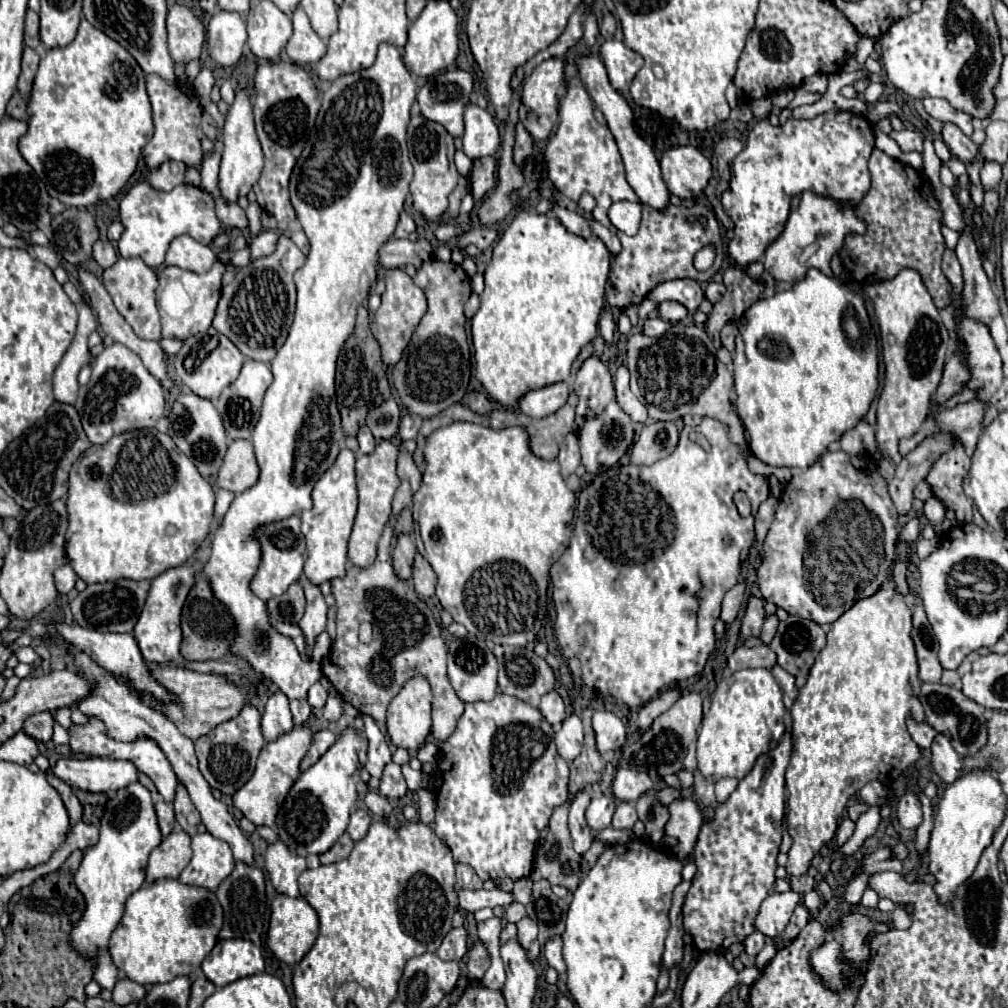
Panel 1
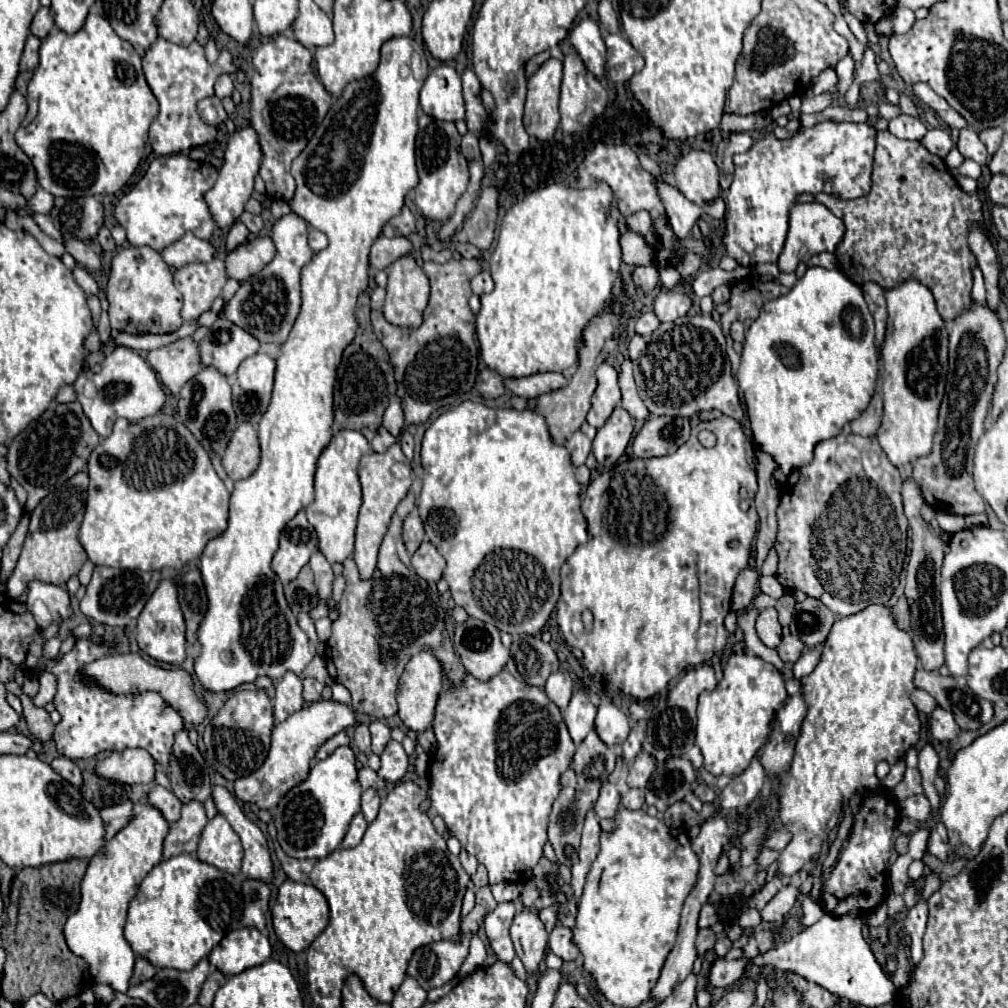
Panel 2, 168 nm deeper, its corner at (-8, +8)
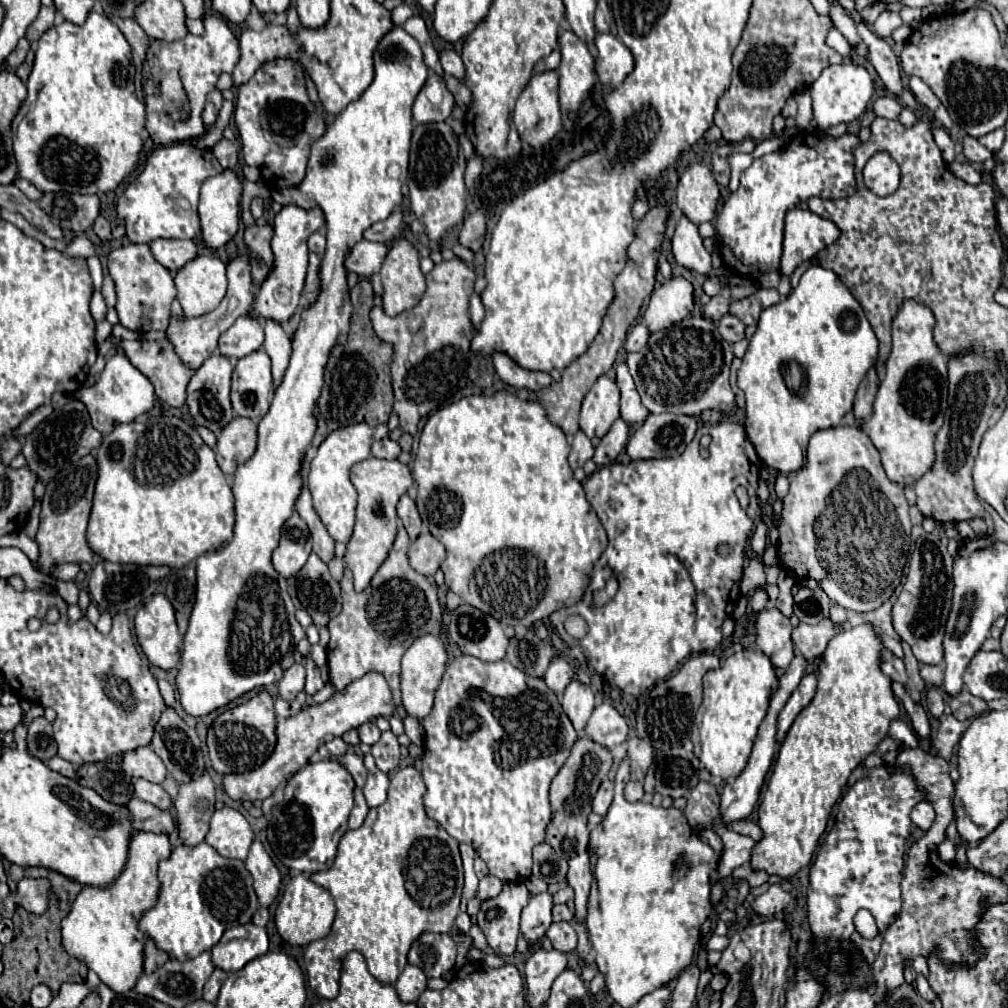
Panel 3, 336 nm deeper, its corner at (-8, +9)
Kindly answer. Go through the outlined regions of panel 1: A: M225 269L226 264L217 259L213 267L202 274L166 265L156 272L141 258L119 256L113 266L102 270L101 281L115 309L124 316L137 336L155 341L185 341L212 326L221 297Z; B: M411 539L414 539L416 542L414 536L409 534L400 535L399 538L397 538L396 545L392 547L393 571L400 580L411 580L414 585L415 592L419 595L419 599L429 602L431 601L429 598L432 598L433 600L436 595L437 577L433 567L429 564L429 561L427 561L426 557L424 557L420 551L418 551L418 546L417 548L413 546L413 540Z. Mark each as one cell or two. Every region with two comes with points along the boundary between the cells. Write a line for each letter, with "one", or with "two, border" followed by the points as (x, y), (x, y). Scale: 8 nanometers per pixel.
A: two, border (157, 272), (155, 302), (159, 316), (160, 336), (162, 338)
B: two, border (417, 550), (413, 557), (411, 579)

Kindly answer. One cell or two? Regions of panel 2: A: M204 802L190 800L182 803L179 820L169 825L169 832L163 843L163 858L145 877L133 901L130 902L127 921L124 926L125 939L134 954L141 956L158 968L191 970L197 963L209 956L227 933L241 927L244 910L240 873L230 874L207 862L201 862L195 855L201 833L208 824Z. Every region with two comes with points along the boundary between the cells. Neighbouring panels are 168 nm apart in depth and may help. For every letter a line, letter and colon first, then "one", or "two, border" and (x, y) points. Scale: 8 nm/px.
A: two, border (194, 854), (183, 851), (164, 859)

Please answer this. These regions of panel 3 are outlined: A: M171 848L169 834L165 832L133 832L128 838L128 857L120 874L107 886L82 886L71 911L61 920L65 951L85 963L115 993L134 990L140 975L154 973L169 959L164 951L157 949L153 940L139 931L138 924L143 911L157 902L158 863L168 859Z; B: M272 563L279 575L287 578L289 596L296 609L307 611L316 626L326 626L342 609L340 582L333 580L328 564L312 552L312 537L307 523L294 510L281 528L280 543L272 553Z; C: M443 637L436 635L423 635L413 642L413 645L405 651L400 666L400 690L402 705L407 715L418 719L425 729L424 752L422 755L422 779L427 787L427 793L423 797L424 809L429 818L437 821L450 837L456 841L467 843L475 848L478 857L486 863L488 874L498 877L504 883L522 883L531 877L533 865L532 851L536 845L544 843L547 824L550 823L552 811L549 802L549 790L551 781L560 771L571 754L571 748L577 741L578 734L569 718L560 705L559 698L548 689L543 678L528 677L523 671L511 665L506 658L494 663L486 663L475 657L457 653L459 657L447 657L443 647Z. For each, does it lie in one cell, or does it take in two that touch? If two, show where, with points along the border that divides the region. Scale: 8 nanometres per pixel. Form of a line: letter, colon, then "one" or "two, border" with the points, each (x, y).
A: two, border (145, 937), (143, 941), (142, 964), (144, 973)
B: two, border (312, 552), (302, 567), (287, 578)
C: two, border (449, 658), (445, 664), (440, 683), (434, 693), (431, 710), (420, 722)

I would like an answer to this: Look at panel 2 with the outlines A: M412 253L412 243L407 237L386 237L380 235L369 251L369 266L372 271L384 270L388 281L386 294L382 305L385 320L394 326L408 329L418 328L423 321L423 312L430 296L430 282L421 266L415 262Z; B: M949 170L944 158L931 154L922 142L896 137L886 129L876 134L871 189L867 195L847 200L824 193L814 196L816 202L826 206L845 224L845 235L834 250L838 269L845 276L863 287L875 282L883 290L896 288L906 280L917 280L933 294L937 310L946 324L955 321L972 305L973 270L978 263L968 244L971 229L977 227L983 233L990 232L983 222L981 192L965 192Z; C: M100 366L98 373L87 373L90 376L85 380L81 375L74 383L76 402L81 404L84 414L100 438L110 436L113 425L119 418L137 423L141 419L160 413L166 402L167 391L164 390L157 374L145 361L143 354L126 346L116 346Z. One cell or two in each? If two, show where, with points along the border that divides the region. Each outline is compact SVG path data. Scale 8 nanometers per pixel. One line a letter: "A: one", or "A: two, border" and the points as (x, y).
A: two, border (412, 254), (407, 253), (398, 257), (385, 270)
B: one
C: one

